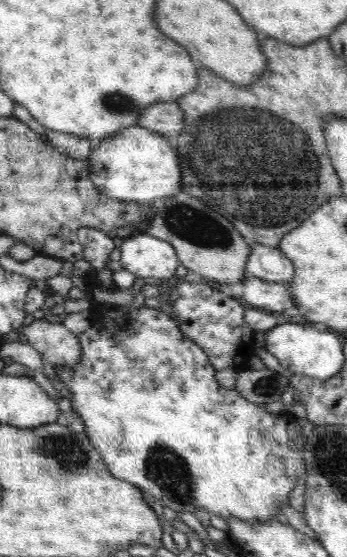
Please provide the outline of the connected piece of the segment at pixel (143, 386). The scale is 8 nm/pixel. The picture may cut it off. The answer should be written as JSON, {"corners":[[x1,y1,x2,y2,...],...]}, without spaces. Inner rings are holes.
{"corners":[[91,304,92,310,88,310,91,322,87,331,78,335,82,348,82,359,76,366,54,366,57,370,58,379,71,392,72,411,76,412,84,421,84,430,94,449,98,451,104,464,108,467,110,474,120,480,132,483,142,492,152,495,163,507,172,508,178,512,192,512,196,508,205,508,208,512,224,518,238,518,245,520,248,524,264,524,272,518,277,518,280,508,289,504,290,493,294,490,296,480,306,476,304,469,304,453,302,446,306,442,306,436,302,433,297,418,288,412,271,414,266,407,260,403,253,403,242,397,235,388,223,388,216,381,217,371,211,366,208,356,199,344,186,337,176,319,160,311,158,308,147,308,142,306,126,312,117,318,107,318,106,312,111,309,119,309,113,304]]}

